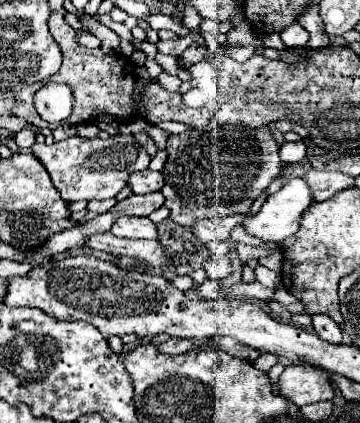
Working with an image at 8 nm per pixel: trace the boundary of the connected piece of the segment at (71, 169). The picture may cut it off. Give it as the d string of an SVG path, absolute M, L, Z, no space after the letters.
M118 134L110 136L108 140L100 138L80 138L72 136L62 142L54 144L34 144L32 146L34 156L46 166L52 184L60 192L64 202L76 202L76 200L106 200L114 198L128 182L128 176L138 170L146 170L150 156L148 152L136 142L136 138L130 134Z

